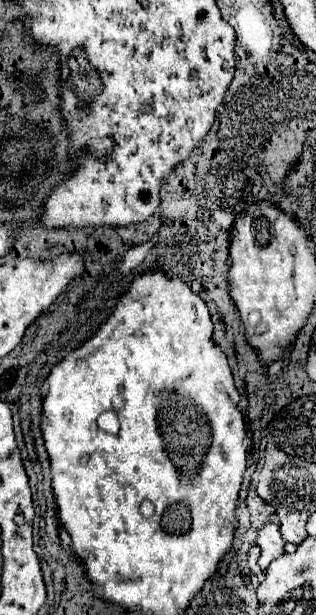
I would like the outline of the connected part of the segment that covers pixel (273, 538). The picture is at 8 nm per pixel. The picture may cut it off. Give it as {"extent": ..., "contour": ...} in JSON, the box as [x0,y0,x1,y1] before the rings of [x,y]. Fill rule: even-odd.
{"extent":[257,522,283,568],"contour":[[[265,522],[263,528],[257,532],[257,544],[261,546],[261,558],[259,566],[267,568],[269,560],[275,560],[283,554],[283,538],[279,534],[279,524],[277,522]]]}

